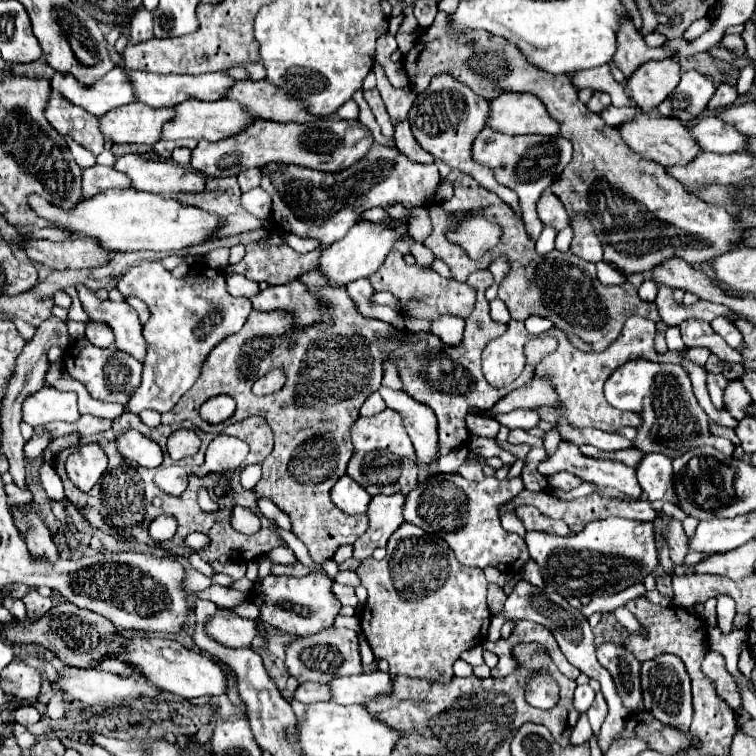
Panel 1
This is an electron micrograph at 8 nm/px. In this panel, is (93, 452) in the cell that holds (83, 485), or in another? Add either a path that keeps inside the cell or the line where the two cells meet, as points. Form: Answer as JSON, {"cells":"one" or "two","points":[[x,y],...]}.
{"cells":"one","points":[[87,469]]}

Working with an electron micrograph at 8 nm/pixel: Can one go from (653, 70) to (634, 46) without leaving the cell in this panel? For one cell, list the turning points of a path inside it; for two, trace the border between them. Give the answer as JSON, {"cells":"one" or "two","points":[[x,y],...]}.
{"cells":"two","points":[[626,78],[630,77],[640,65],[648,61],[662,60],[671,56]]}

